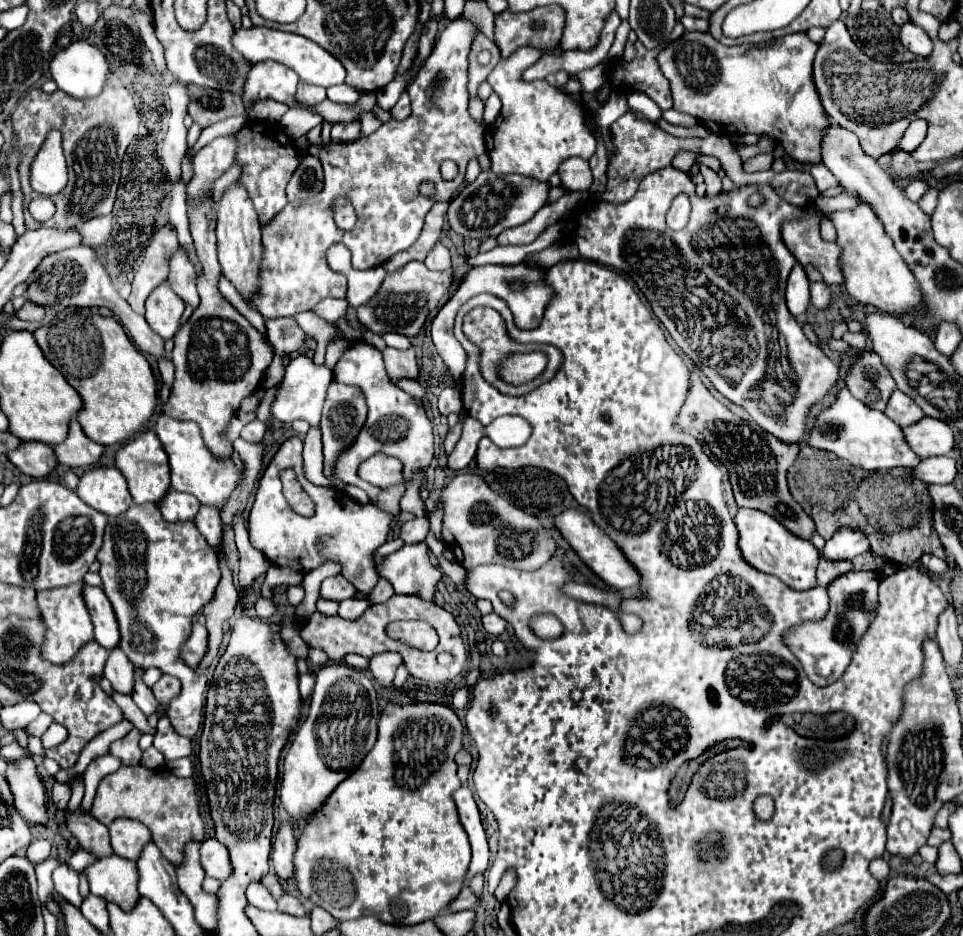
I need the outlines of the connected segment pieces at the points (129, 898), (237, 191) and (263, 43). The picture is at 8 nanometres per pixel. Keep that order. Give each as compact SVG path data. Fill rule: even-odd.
M112 855L88 865L84 871L90 883L90 893L116 903L122 911L134 909L140 899L138 869L134 861L124 861Z
M232 183L220 199L218 207L218 223L216 223L216 237L218 237L218 259L222 265L222 273L234 283L234 287L242 293L248 301L248 293L256 289L256 273L260 273L260 221L258 213L252 205L252 199L246 187Z
M253 26L247 30L241 27L232 37L232 45L252 65L260 61L268 61L268 59L288 65L290 69L298 73L298 77L304 83L320 85L320 87L332 87L332 85L344 83L344 67L340 65L340 61L336 61L336 57L332 57L326 49L322 49L314 41L308 41L296 33L284 33L284 31L276 31L268 27Z

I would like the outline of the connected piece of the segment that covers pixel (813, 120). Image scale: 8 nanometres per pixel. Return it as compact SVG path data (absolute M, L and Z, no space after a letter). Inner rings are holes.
M686 31L680 39L668 43L658 53L658 65L662 75L670 81L670 91L674 97L676 111L696 117L710 131L714 131L716 127L716 131L720 133L730 133L730 131L754 133L754 135L772 133L792 159L812 165L810 175L814 177L818 191L824 193L826 189L836 187L838 181L820 159L820 133L830 123L824 117L820 97L816 93L816 87L812 85L812 61L814 61L816 49L818 49L818 43L810 41L806 33L788 35L780 41L775 39L771 43L754 45L754 47L750 45L726 47L726 45L720 45L710 33Z

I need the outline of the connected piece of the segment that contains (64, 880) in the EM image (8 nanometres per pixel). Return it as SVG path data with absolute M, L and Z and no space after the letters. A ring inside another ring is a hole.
M62 865L52 873L52 881L54 881L54 893L60 895L64 901L72 903L74 907L80 907L82 897L78 893L78 873L68 867Z

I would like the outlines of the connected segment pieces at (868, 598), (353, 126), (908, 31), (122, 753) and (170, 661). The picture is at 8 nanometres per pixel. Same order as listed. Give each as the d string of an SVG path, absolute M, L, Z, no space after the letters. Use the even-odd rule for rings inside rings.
M852 571L844 577L838 577L830 587L830 611L824 621L806 623L802 627L790 629L784 637L786 645L792 649L792 653L800 659L806 675L810 681L818 687L830 685L838 681L846 667L852 661L852 655L856 651L858 641L870 627L870 623L876 619L876 607L878 607L878 585L884 579L884 575L876 571Z
M360 121L332 125L332 141L356 141L356 137L360 137Z
M908 21L908 23L902 25L900 41L902 41L902 45L906 49L910 49L918 57L928 57L932 53L932 41L930 41L930 37L920 27L916 27L912 21Z
M132 729L126 737L114 741L110 745L110 753L116 755L116 757L120 757L124 765L136 765L136 763L140 763L140 757L142 757L142 749L138 747L140 737L142 737L142 731Z
M132 505L126 513L118 517L110 517L104 541L98 551L100 561L100 577L102 577L102 589L108 595L120 629L120 649L130 657L134 665L140 665L144 669L158 667L160 671L174 675L182 681L182 693L172 701L168 709L168 719L174 727L174 731L182 737L194 737L204 721L204 703L208 693L208 681L206 677L196 677L194 669L184 665L180 657L176 657L176 649L184 645L184 637L188 637L192 629L192 617L194 613L214 595L214 589L220 581L220 567L218 567L218 555L214 549L204 541L200 531L192 521L186 523L168 523L160 515L160 509L140 509L138 505ZM132 591L138 591L140 597L132 601Z

